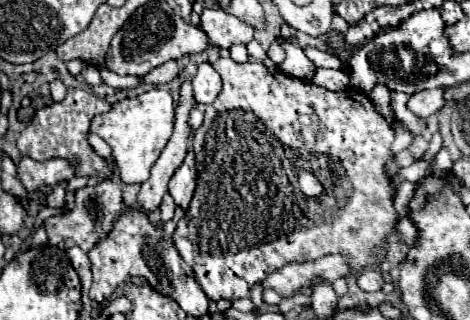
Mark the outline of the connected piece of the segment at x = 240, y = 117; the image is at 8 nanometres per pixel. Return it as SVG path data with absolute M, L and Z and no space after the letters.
M218 58L214 64L214 70L222 76L224 88L216 96L212 104L198 104L198 108L204 112L204 124L194 134L194 154L196 154L196 190L190 202L188 212L178 222L178 230L170 236L174 248L182 256L184 262L192 268L192 274L196 282L202 286L208 298L212 300L238 300L250 296L250 290L254 284L262 282L268 274L282 268L284 264L290 264L294 260L316 260L320 256L328 254L340 254L346 258L346 264L350 272L360 272L368 266L380 264L386 258L386 238L388 234L396 232L398 224L398 212L394 210L394 184L390 176L386 174L384 166L394 156L390 146L394 142L394 128L384 120L384 116L374 108L372 100L362 90L348 90L348 92L330 92L320 86L314 86L310 82L294 80L284 76L282 72L268 72L268 68L262 62L244 62L238 64L232 58Z

